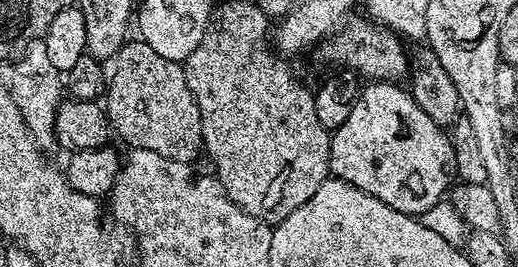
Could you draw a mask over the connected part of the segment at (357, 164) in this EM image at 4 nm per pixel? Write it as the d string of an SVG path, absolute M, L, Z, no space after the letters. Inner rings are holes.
M370 82L359 91L344 126L333 129L330 170L337 179L372 194L372 198L380 198L380 202L392 206L392 210L418 218L447 195L448 185L455 175L453 143L444 128L420 110L409 91L400 87L397 83Z

